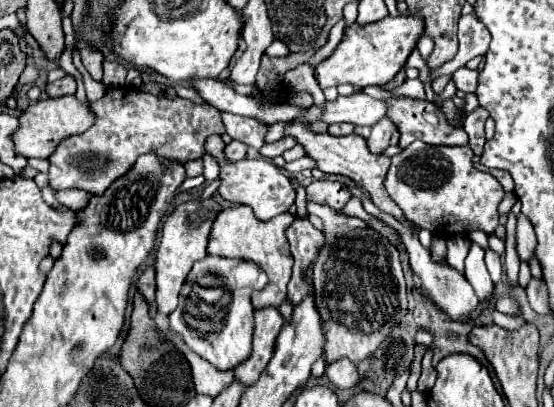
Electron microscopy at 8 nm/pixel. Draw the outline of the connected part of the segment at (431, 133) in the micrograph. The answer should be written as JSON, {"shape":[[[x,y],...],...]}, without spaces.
{"shape":[[[398,98],[398,100],[390,100],[390,110],[386,116],[392,118],[396,122],[396,126],[400,128],[400,146],[402,148],[412,144],[414,140],[422,140],[422,142],[434,144],[434,146],[468,146],[468,134],[462,126],[462,120],[466,118],[464,112],[458,112],[460,124],[450,124],[442,106],[438,106],[436,102]]]}

